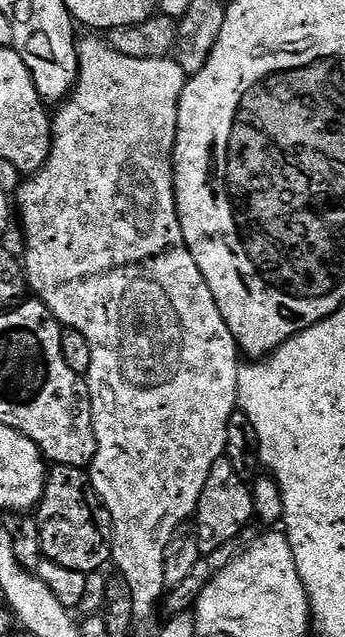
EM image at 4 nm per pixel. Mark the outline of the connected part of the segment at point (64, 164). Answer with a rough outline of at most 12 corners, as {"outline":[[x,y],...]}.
{"outline":[[79,42],[17,191],[136,619],[237,412],[174,57]]}

